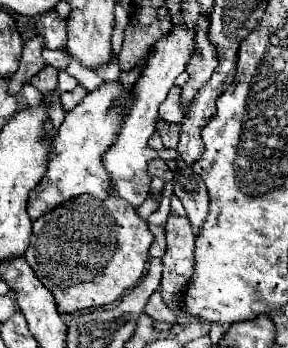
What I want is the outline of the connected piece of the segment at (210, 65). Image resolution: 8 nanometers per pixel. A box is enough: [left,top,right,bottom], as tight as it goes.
[182,16,218,112]

